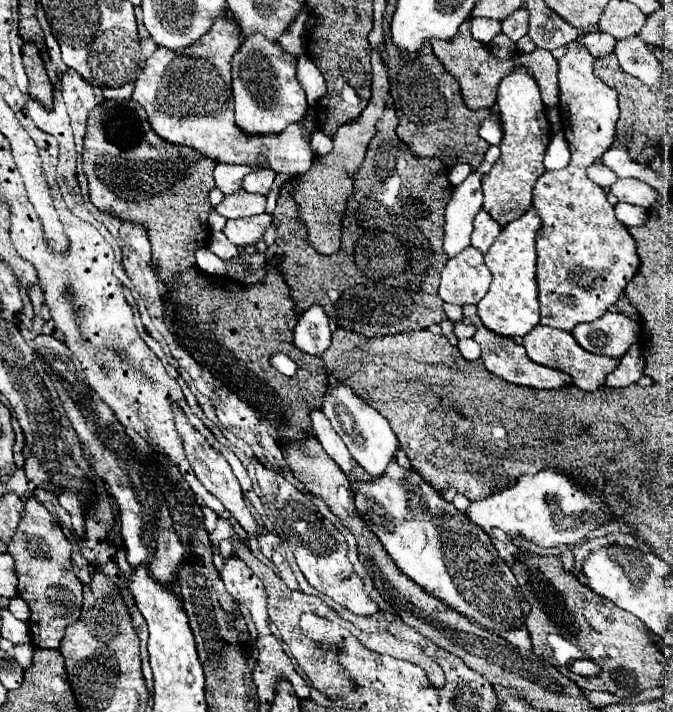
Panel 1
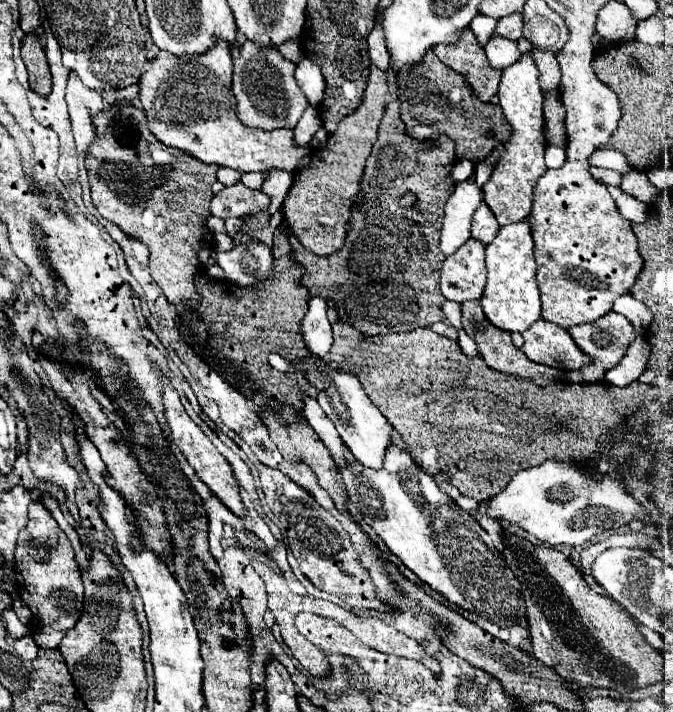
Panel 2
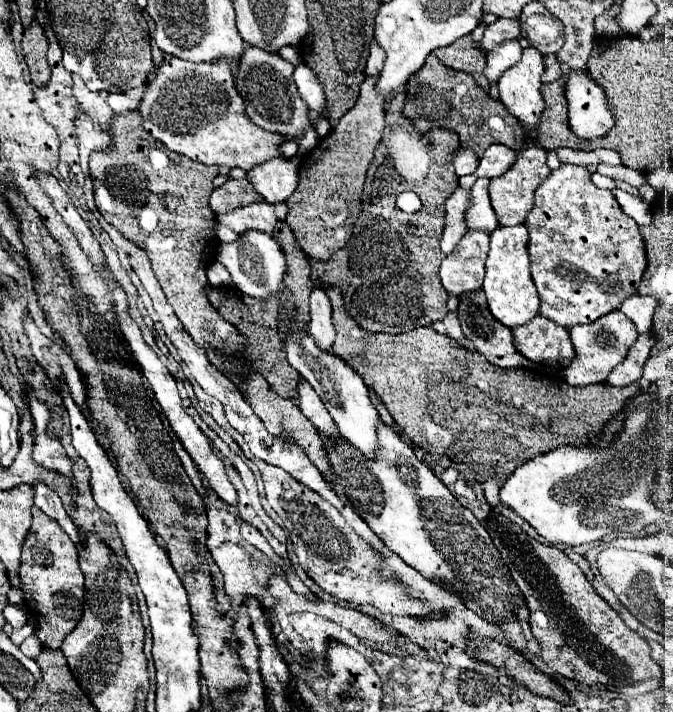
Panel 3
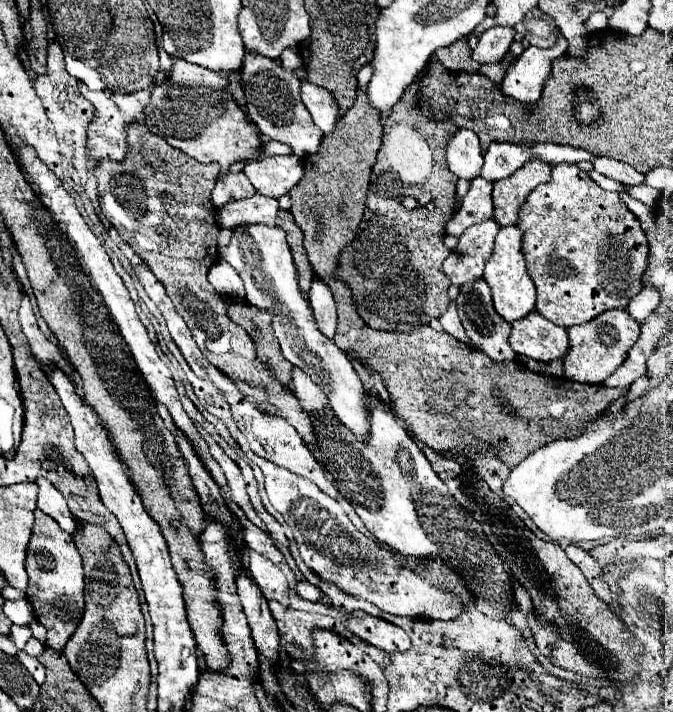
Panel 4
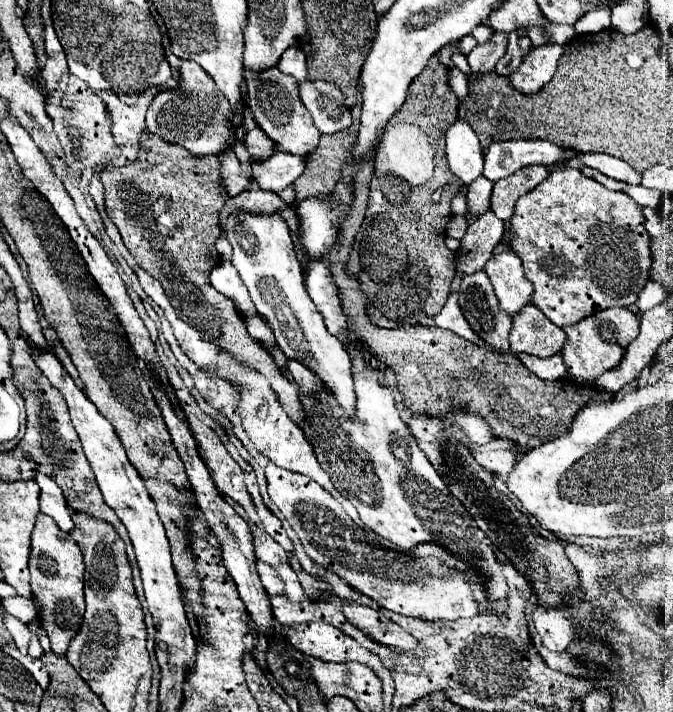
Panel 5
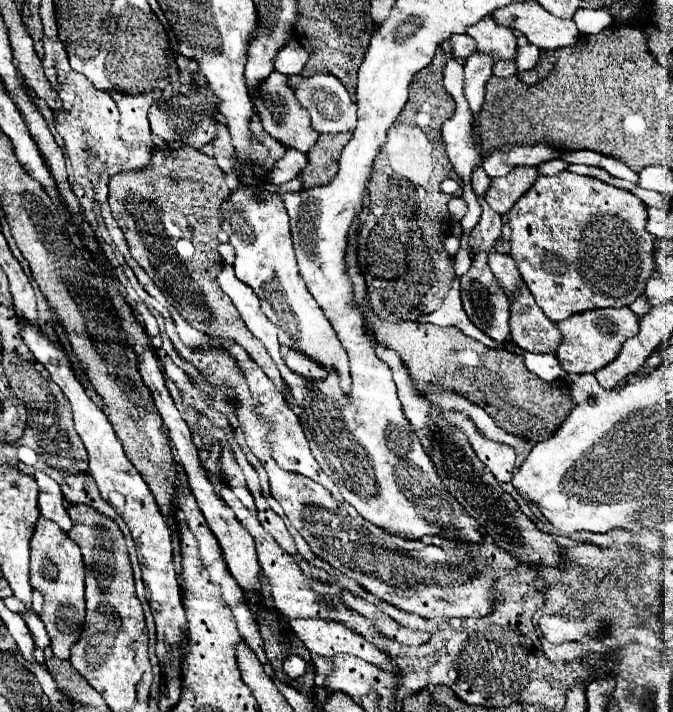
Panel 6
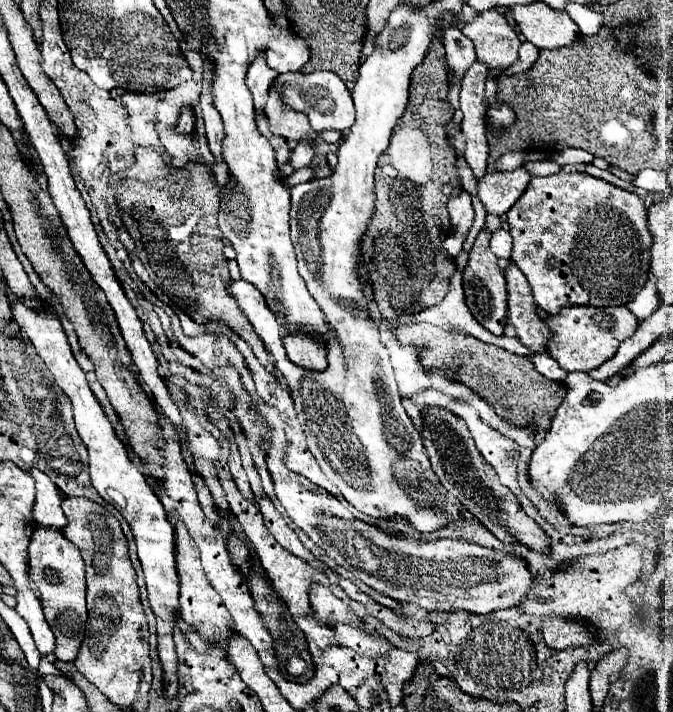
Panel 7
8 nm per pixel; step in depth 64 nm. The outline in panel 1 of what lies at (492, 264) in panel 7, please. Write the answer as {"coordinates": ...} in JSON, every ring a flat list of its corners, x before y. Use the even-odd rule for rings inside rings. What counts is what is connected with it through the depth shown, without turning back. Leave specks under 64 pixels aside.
{"coordinates":[[468,304,464,306,464,316,468,320,474,322,476,326,476,334,472,336,480,348,482,348,482,360,484,360,484,366,488,368,488,372,512,382,512,384,520,384,520,386,530,386,530,388,560,388,560,386,566,386,566,384,572,384,572,378,566,374,566,372,556,372,552,368,544,368,532,360,528,360,526,352,522,346,518,346,512,338,508,336,496,336,494,332,488,332,488,328,484,328,484,324,480,324,480,316,476,312,476,306,474,304]]}

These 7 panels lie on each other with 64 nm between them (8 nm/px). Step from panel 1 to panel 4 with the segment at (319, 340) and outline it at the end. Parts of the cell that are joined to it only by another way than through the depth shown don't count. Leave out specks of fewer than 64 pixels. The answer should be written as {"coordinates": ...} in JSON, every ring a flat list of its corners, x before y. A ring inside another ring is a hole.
{"coordinates":[[320,276,312,278,308,300,310,300,310,306,316,314,316,322,320,324,320,332,324,332,328,338,332,338,336,332,336,324,338,324,336,302,334,302,332,290,328,288,328,284]]}

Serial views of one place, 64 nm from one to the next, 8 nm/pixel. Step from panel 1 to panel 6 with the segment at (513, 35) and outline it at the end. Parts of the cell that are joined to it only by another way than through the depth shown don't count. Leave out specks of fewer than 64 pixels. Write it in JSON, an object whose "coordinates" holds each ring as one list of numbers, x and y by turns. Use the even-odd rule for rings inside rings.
{"coordinates":[[474,52,468,58,468,64,464,66,464,96,468,100,472,118,478,116,484,104,486,82,492,76,492,66,494,66,494,60,482,52]]}

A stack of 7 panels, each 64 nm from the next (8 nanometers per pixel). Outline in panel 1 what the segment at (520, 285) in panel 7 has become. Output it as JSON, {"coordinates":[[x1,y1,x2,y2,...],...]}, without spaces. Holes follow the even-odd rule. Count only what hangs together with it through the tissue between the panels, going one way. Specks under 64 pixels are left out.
{"coordinates":[[536,324,536,328,532,328,532,332,528,332,528,336,524,336,524,348,526,348,530,360,534,360,536,364,556,368,556,370,562,370,562,372,570,374,574,378,574,384,582,390,588,390,588,392,600,388,604,384,606,376,618,364,618,360,614,360,614,358,596,356,596,354,590,354,590,352,582,350,580,344,572,338,570,332,558,330,558,328,552,328,552,326,542,326,542,324]]}

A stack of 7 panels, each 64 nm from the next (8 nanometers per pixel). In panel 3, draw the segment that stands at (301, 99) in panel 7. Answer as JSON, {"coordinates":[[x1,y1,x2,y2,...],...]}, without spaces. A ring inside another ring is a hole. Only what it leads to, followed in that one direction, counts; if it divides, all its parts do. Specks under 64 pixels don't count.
{"coordinates":[[302,63,297,66,293,73,293,78,298,84,298,92,302,96,302,100,308,104,310,110,314,110,318,114,318,134,324,138,332,126,328,120,328,104,326,104,326,96,322,86,316,82,316,74,306,64]]}

